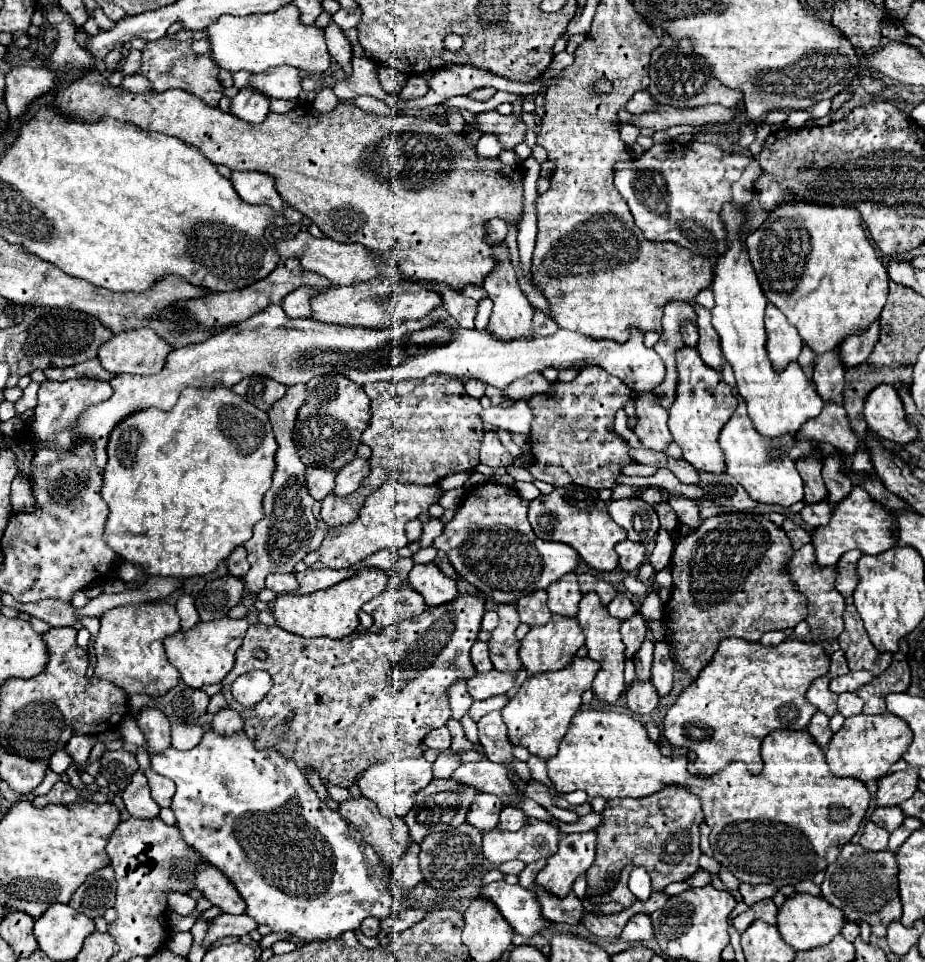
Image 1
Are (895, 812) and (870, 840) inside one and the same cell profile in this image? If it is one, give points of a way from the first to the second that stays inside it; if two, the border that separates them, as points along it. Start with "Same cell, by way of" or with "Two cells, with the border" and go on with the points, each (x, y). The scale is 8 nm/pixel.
Two cells, with the border (870, 819), (877, 826), (882, 826), (885, 830), (888, 830), (890, 833)

